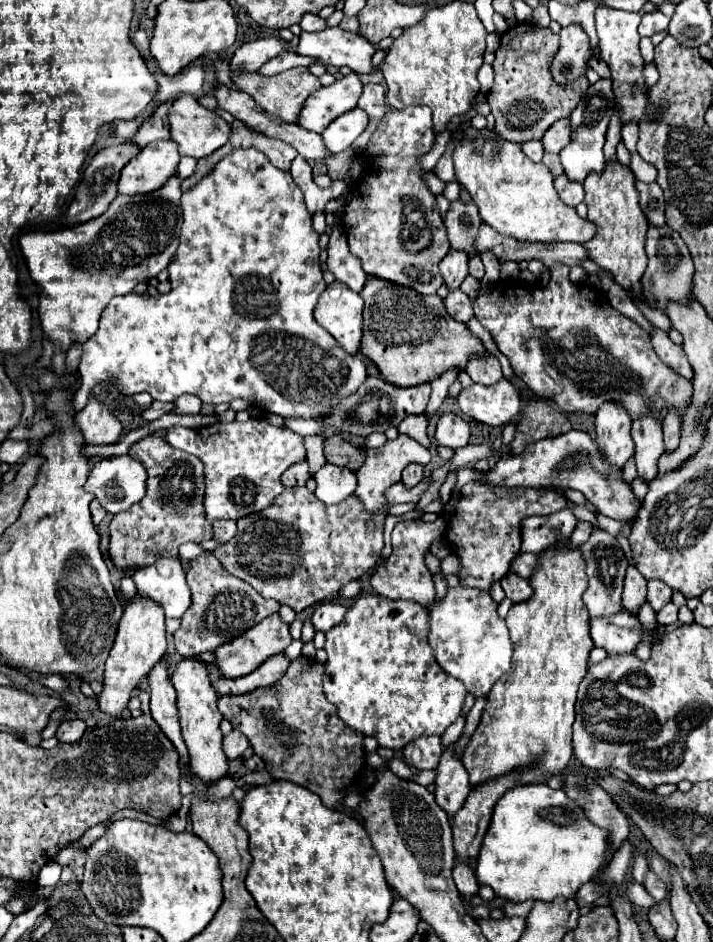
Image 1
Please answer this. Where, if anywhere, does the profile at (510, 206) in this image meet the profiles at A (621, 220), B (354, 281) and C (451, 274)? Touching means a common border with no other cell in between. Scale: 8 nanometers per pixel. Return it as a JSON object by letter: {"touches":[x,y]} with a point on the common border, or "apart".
{"A":{"touches":[593,232]},"B":"apart","C":"apart"}

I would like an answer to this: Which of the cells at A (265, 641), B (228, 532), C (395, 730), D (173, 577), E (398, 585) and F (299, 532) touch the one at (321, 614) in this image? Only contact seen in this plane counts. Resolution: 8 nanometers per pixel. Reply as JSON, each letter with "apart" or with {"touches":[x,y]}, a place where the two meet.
{"A":"apart","B":"apart","C":{"touches":[339,622]},"D":"apart","E":"apart","F":{"touches":[326,601]}}

